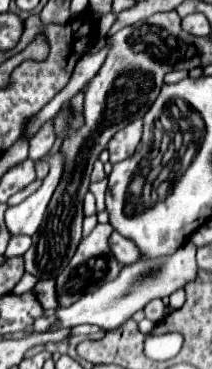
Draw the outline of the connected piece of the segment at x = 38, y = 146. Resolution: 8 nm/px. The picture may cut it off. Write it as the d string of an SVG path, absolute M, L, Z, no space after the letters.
M49 120L49 122L45 122L45 124L39 128L39 132L31 138L31 142L29 142L29 158L31 158L31 160L41 160L41 158L45 158L45 156L51 152L53 142L55 142L55 132L51 130L51 120Z

